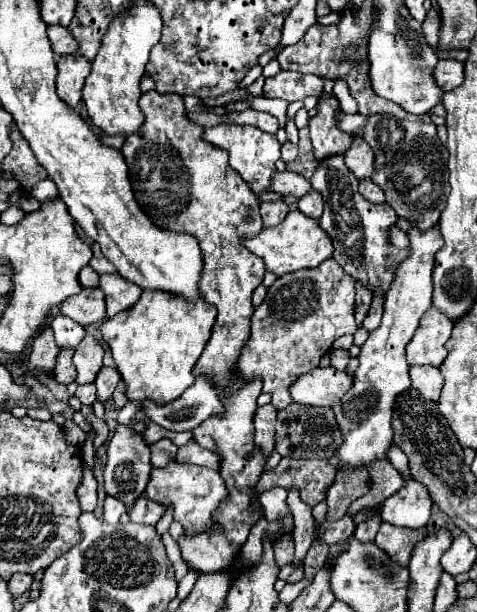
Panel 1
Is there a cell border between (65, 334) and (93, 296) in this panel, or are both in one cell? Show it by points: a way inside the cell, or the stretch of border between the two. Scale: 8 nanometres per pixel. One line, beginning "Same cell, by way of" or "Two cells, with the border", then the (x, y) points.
Two cells, with the border (61, 313), (64, 316), (68, 316), (68, 318), (75, 320), (79, 325), (82, 325), (84, 327)

